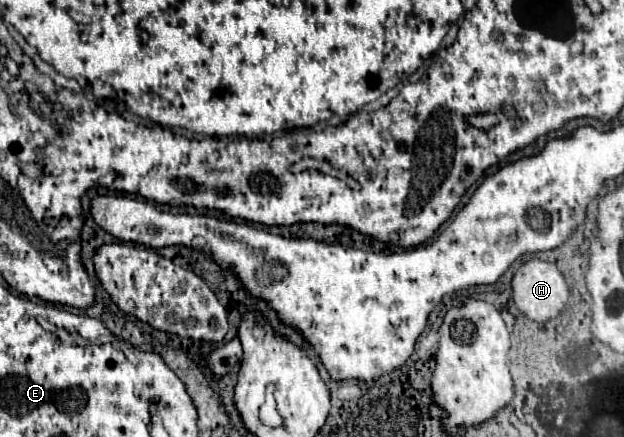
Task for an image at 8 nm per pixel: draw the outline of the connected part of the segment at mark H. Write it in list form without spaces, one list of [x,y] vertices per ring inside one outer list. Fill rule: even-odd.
[[[534,258],[534,260],[524,262],[514,272],[514,276],[512,276],[512,298],[514,298],[516,308],[524,316],[528,316],[530,320],[536,320],[536,322],[546,322],[546,320],[552,320],[554,316],[558,316],[560,310],[564,308],[564,304],[568,300],[568,284],[554,264]]]

